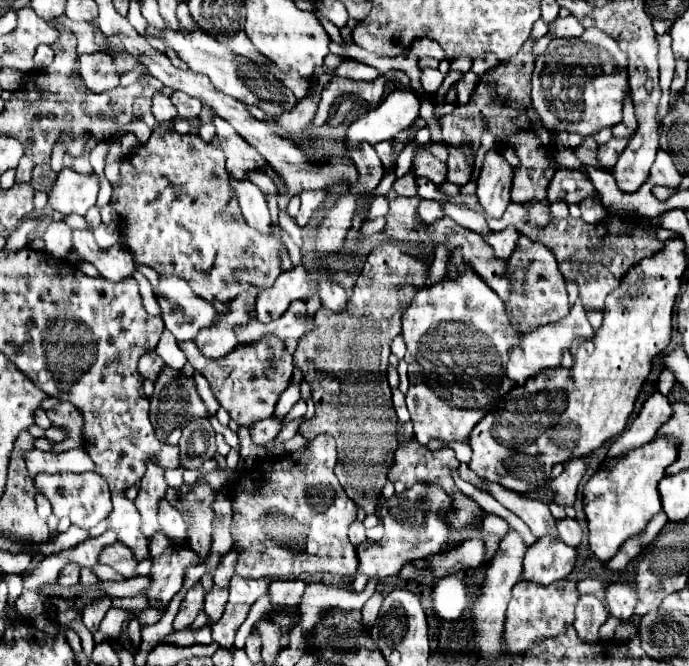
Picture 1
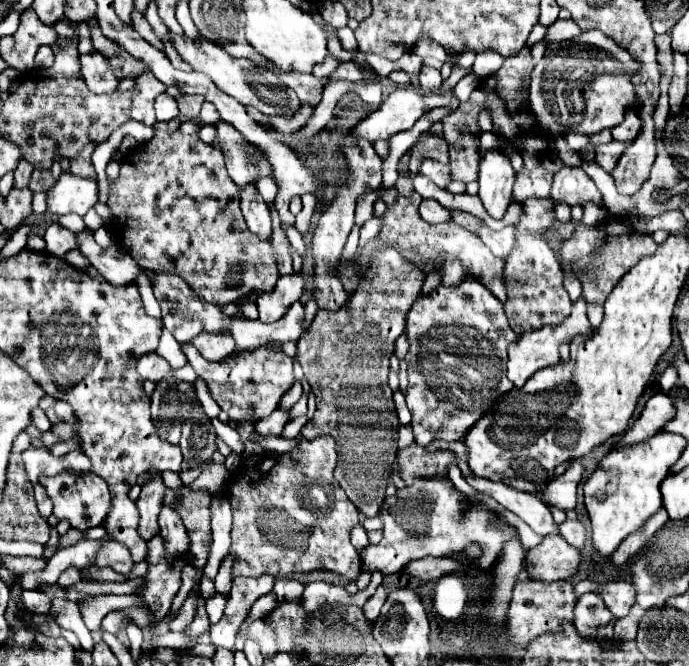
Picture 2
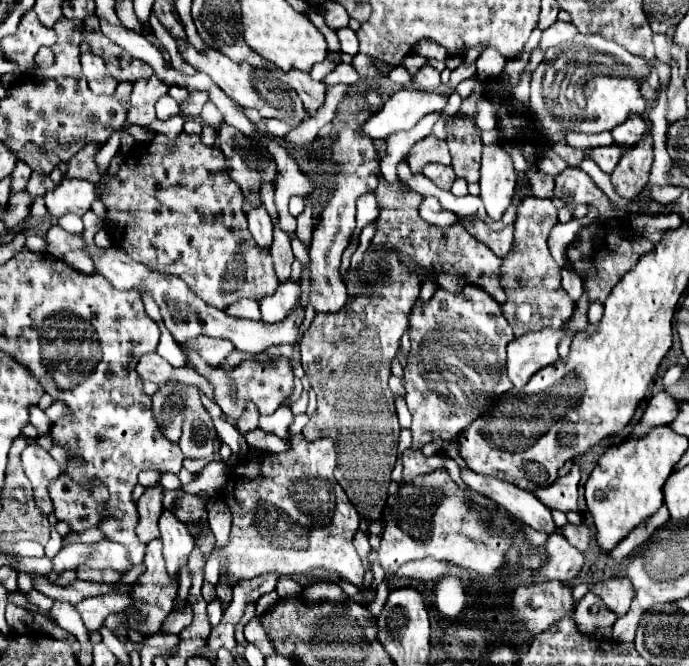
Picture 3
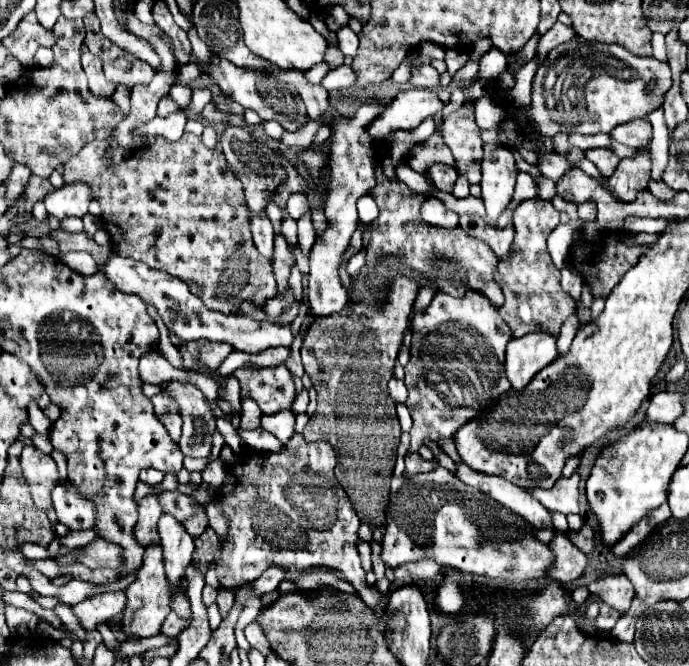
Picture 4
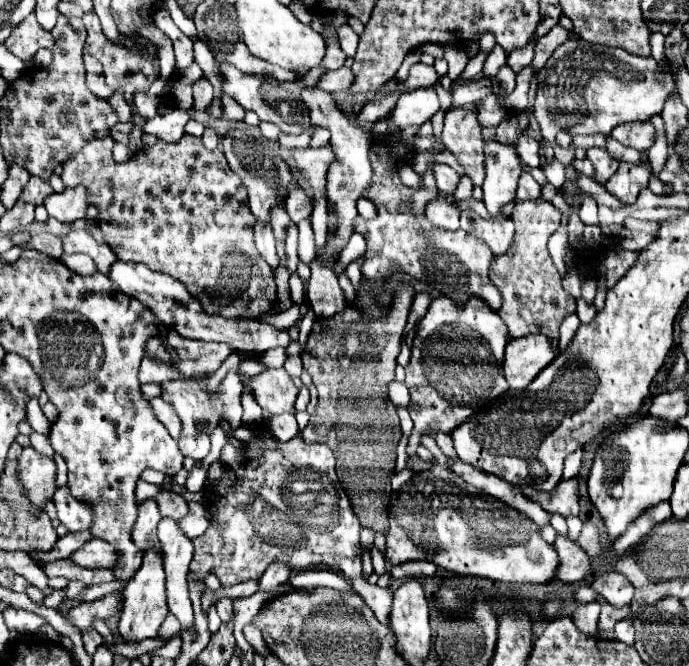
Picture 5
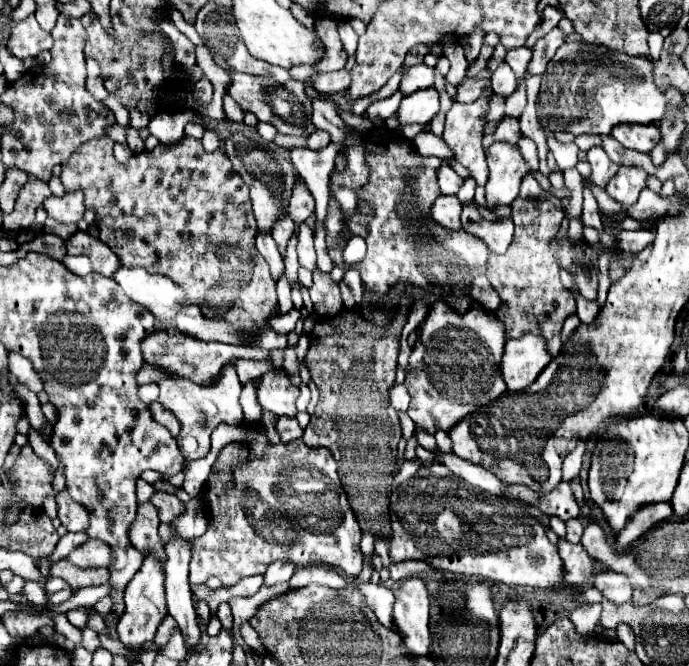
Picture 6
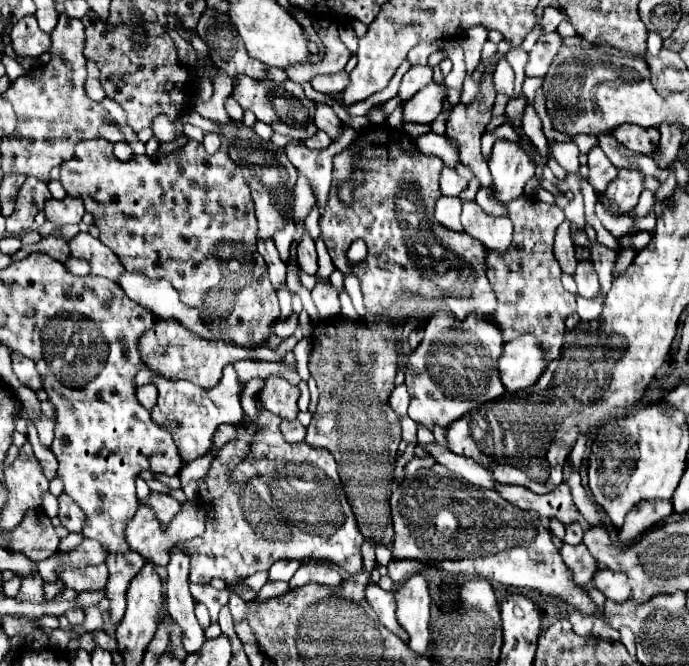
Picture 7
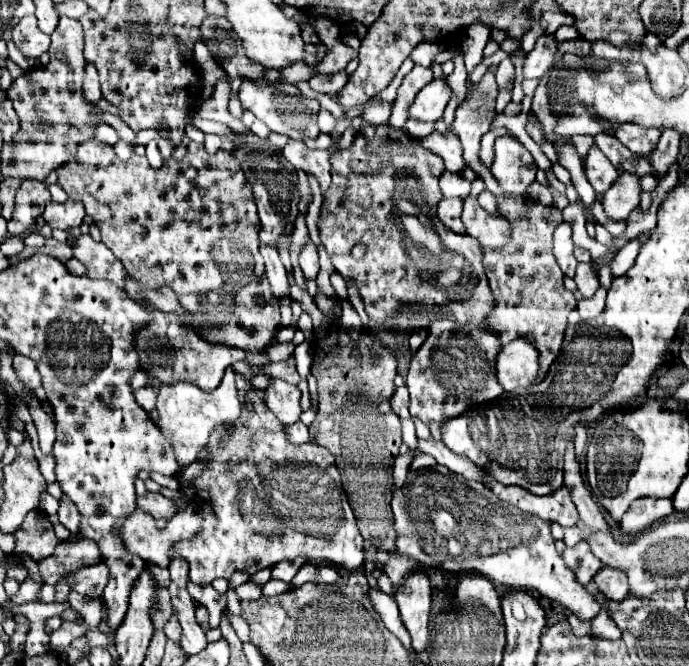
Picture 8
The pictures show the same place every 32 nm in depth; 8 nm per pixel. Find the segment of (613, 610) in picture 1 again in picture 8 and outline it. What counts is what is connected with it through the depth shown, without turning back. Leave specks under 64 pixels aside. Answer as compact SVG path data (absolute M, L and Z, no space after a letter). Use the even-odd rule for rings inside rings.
M604 566L604 568L594 576L594 584L596 584L596 588L598 588L608 600L614 600L614 602L622 602L622 600L626 600L628 594L630 594L628 578L624 576L624 572L614 570L614 568L608 568L608 566Z

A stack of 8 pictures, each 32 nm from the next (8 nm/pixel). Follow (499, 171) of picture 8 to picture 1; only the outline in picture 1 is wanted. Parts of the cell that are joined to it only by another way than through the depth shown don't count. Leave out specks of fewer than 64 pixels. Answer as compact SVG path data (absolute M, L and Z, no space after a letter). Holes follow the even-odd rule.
M490 150L484 158L482 172L476 180L476 196L484 212L491 217L500 218L510 204L510 182L512 168L502 158L502 154Z

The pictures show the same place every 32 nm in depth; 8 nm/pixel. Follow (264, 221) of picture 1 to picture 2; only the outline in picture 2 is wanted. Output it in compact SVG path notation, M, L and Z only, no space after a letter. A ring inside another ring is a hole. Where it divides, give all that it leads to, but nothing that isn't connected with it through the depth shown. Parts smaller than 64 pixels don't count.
M254 184L240 186L240 208L252 232L260 234L262 238L268 238L272 234L270 210Z

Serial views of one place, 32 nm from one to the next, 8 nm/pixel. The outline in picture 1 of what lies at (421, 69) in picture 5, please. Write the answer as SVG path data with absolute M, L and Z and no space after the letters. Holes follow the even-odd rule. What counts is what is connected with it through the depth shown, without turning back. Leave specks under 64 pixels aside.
M424 68L420 80L422 80L422 86L424 86L424 90L426 90L428 94L436 94L436 90L440 88L444 76L442 76L442 72L436 70L436 68Z

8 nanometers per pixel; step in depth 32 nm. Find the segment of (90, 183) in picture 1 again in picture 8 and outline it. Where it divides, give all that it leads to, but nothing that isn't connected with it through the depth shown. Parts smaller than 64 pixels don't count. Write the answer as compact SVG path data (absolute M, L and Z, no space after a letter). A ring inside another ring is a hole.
M66 200L64 204L50 202L46 204L46 210L44 210L44 220L52 228L60 228L60 230L68 226L80 226L82 218L84 218L84 206L72 200Z

